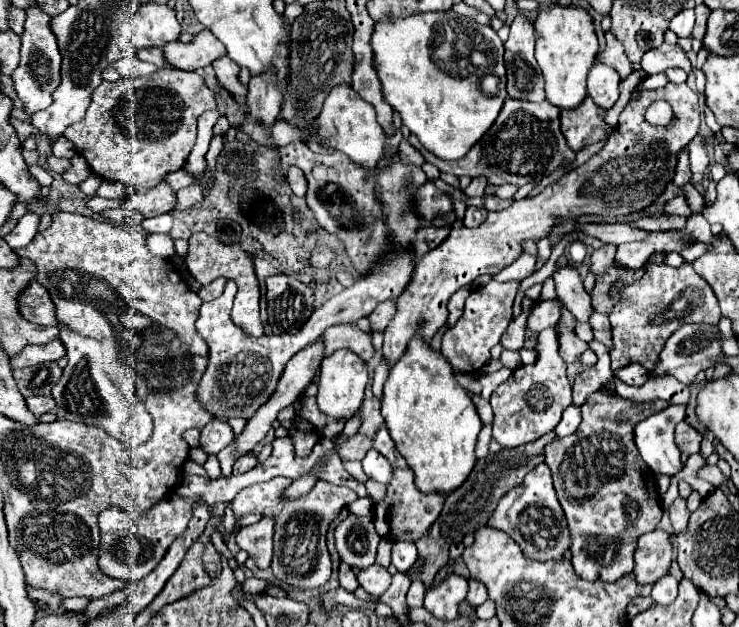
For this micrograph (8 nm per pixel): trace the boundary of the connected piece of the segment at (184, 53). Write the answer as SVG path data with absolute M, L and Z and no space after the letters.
M203 29L199 35L195 35L191 43L181 43L181 41L167 43L163 51L167 61L175 69L183 69L183 71L195 71L207 67L215 59L227 53L225 45L219 39L215 39L215 35L209 29Z

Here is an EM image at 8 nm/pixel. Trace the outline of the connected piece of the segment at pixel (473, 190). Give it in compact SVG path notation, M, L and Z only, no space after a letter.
M473 179L471 185L469 185L467 189L461 189L461 191L463 191L463 195L467 195L467 197L483 197L485 187L487 187L487 181L485 181L485 179Z

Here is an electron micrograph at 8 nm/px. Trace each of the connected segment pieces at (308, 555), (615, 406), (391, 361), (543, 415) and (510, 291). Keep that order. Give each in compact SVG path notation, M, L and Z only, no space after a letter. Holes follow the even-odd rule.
M275 477L267 483L259 483L243 489L233 499L233 511L237 515L237 521L245 513L273 517L275 521L273 563L271 563L273 575L291 587L311 591L323 587L333 571L331 555L327 551L327 529L331 521L341 513L341 509L355 501L358 496L347 487L337 487L327 481L317 481L307 495L299 499L285 499L285 489L291 485L291 481L293 479L287 477Z
M599 389L593 395L589 395L581 411L583 411L583 421L579 429L573 435L555 439L555 443L549 443L545 447L545 463L551 469L557 499L565 511L571 529L571 541L573 541L571 563L577 575L587 581L601 579L613 583L633 571L635 567L633 551L639 535L653 531L663 515L661 497L655 487L655 475L643 463L637 445L633 441L635 425L647 419L649 415L653 415L655 411L651 407L651 401L637 403L631 399L623 399L615 391L607 391L607 389Z
M667 83L663 89L655 91L641 89L639 97L635 101L631 99L623 109L613 137L609 137L607 145L587 163L571 169L537 197L521 199L503 211L489 213L489 219L477 229L453 227L451 235L435 247L435 251L429 251L417 261L409 287L397 299L397 313L385 329L383 343L383 359L389 369L403 357L413 337L419 335L425 343L429 343L445 325L447 301L459 287L473 283L479 275L495 275L511 265L523 253L523 241L541 241L549 237L551 229L557 225L577 221L583 215L625 217L647 209L665 191L667 183L673 181L677 153L697 135L699 123L699 97L685 83ZM659 99L673 107L675 123L671 129L655 127L643 121L647 107Z
M553 327L543 329L539 333L535 349L539 353L537 363L513 371L513 375L505 383L501 383L491 395L491 407L495 415L493 439L501 447L517 447L523 443L531 443L547 431L553 431L565 407L571 403L571 383L567 379L567 365L563 359L559 359L557 331Z
M492 279L485 286L479 288L479 291L475 291L467 297L463 317L457 321L455 327L445 331L445 335L443 335L441 353L455 371L475 373L491 359L489 351L499 343L501 335L505 333L507 325L511 323L513 301L515 301L517 289L519 289L519 283L515 283L515 281L497 283Z

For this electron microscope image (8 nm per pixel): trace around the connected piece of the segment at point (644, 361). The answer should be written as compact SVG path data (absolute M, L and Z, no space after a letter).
M647 263L643 277L621 293L619 303L615 303L613 311L609 313L613 333L613 347L609 351L611 369L615 371L631 363L639 363L651 371L659 361L659 353L663 351L665 341L681 325L687 323L717 325L719 319L721 311L715 293L707 285L707 281L695 273L691 263L685 263L681 267Z

